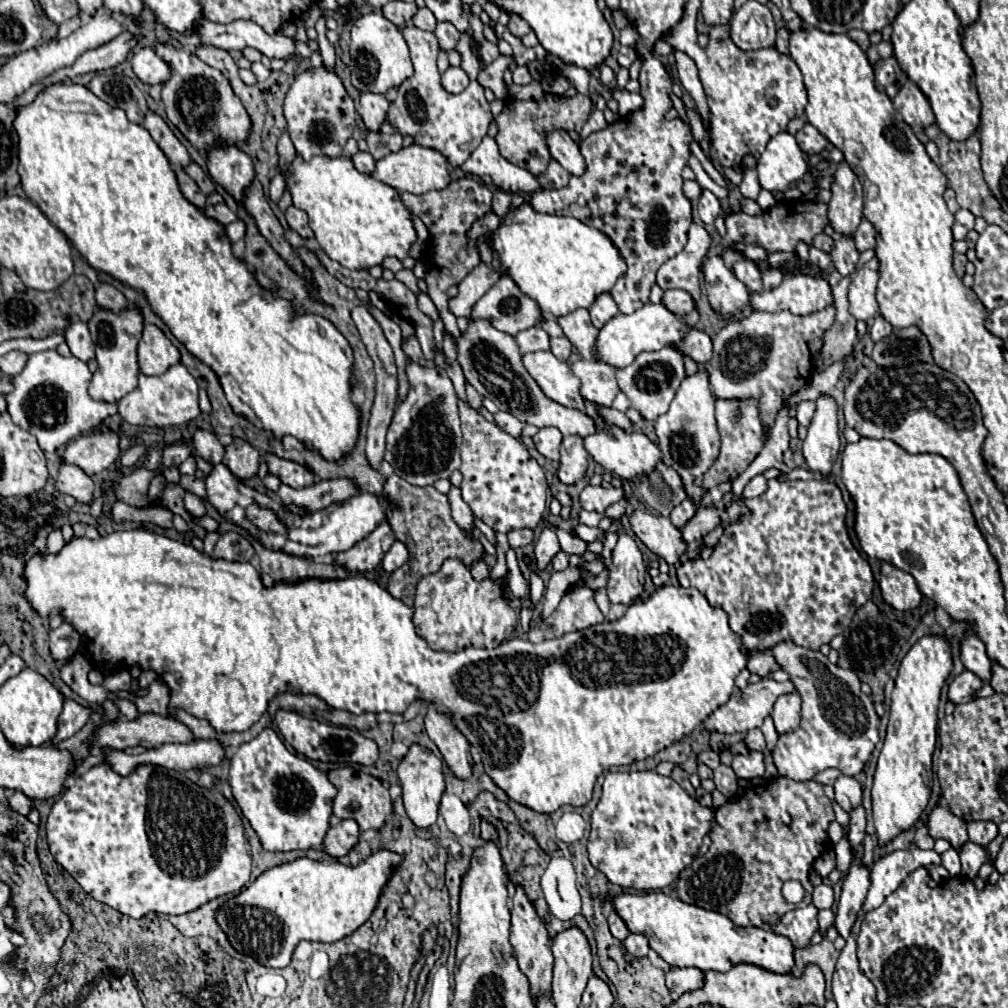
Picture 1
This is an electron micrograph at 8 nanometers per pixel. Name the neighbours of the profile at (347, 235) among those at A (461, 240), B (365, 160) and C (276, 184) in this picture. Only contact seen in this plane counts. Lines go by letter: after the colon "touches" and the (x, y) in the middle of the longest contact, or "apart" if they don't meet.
A: touches (406, 205)
B: touches (357, 169)
C: touches (284, 178)

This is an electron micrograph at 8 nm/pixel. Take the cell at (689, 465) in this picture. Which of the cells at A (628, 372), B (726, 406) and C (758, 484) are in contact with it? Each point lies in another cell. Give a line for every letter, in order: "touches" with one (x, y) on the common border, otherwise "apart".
A: touches (671, 399)
B: touches (718, 452)
C: apart

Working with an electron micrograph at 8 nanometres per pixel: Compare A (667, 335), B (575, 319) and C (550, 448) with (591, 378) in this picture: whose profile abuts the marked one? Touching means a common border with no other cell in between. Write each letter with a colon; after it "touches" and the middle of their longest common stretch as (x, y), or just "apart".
A: touches (606, 363)
B: touches (585, 359)
C: apart

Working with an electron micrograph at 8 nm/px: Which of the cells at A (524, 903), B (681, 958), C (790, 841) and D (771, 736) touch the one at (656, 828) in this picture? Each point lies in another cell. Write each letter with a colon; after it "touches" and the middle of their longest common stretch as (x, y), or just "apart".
A: apart
B: touches (653, 891)
C: touches (683, 869)
D: apart

